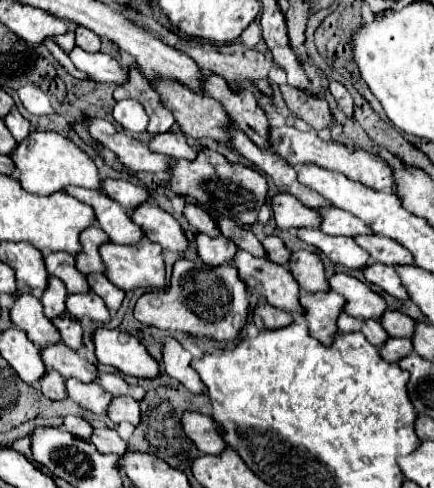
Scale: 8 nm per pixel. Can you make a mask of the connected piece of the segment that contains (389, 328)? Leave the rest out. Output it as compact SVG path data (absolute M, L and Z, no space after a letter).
M387 309L379 321L383 325L383 329L387 331L389 337L405 337L411 339L413 331L415 331L415 321L399 311L391 311Z

